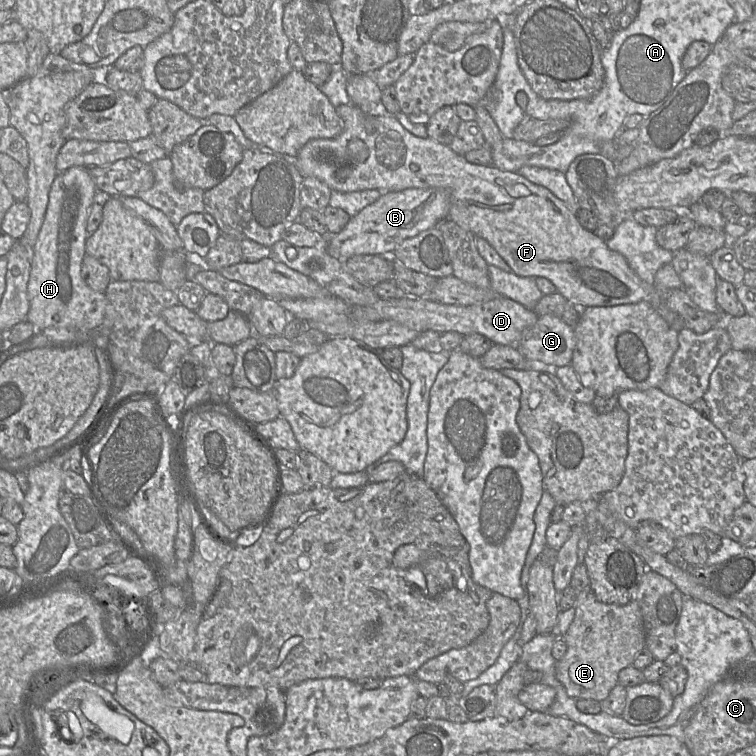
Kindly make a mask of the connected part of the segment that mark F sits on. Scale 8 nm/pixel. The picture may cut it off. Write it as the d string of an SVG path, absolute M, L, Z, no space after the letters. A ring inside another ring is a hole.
M349 104L340 105L335 108L338 116L343 120L343 130L335 138L318 138L308 141L298 152L297 156L293 158L293 162L305 178L308 176L315 177L324 182L331 190L339 192L353 192L369 189L377 189L382 192L402 191L407 188L443 188L449 191L451 197L451 205L447 218L454 221L463 229L471 232L475 237L481 237L488 241L488 243L496 250L496 252L505 260L511 267L512 271L522 277L544 277L550 280L557 289L557 292L562 294L569 303L579 307L580 309L592 306L610 307L623 304L637 303L640 301L648 301L654 308L654 294L655 289L653 284L648 284L642 281L635 272L630 268L625 257L608 248L605 241L600 239L594 232L588 231L581 226L576 214L571 212L564 202L557 198L549 189L544 186L534 184L517 172L509 172L498 169L490 165L477 165L469 163L462 155L455 153L449 145L438 143L430 137L420 138L409 131L407 131L394 115L386 114L384 112L363 112L359 107ZM511 204L511 208L500 210L501 205Z

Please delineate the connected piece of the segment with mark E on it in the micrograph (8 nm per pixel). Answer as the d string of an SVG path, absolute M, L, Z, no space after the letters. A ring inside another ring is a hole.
M591 587L578 594L574 606L575 617L561 636L567 651L556 662L555 676L569 697L601 702L618 684L619 672L646 648L642 613L635 599L626 605L606 604L596 598Z

